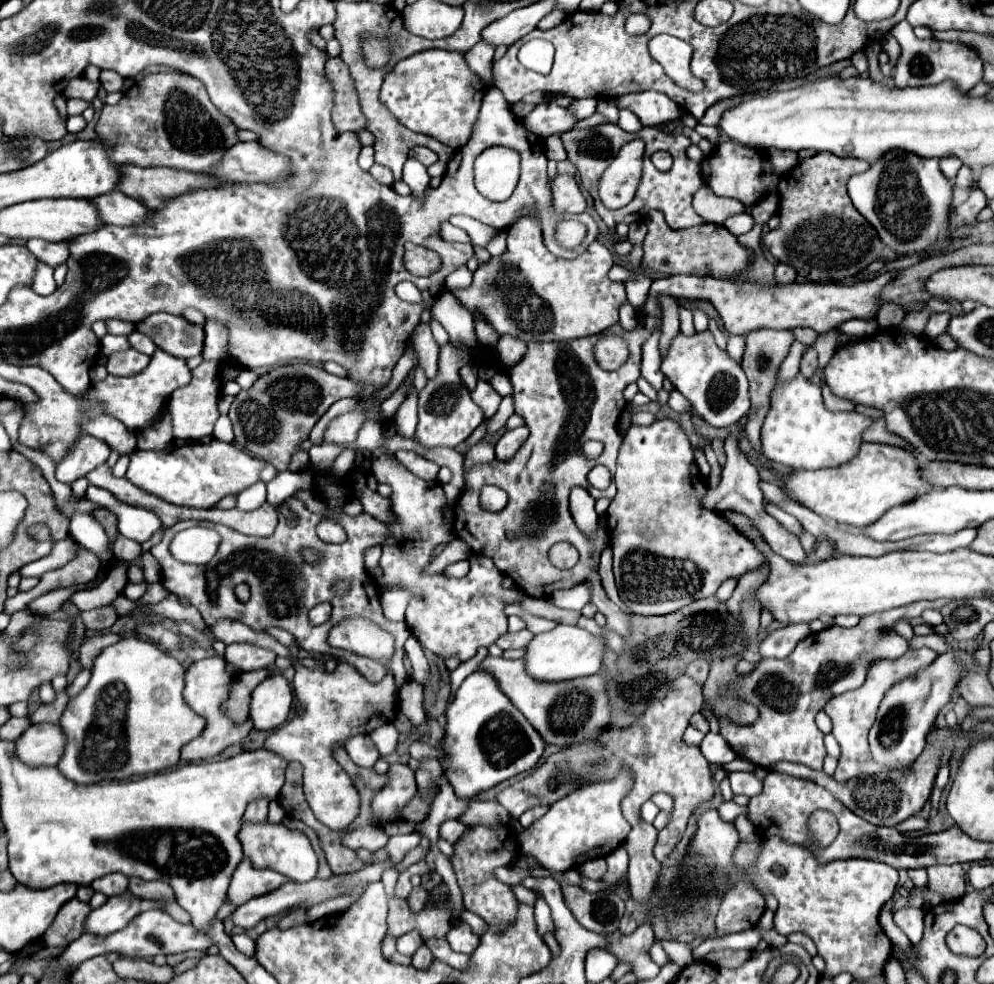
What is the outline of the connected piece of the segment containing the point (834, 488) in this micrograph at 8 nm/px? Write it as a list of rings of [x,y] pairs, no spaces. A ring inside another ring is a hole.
[[[863,443],[859,453],[837,467],[807,471],[799,469],[783,477],[785,493],[821,517],[835,519],[841,525],[867,527],[895,505],[913,501],[931,487],[919,477],[919,465],[911,453],[879,443]]]

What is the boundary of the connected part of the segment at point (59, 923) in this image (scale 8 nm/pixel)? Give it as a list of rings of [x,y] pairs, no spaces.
[[[69,899],[57,913],[53,925],[45,931],[43,943],[51,949],[63,949],[77,937],[81,937],[83,921],[91,907],[79,899]]]

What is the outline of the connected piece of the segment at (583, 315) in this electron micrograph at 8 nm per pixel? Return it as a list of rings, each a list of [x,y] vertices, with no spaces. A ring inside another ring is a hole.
[[[527,215],[527,217],[521,217],[509,229],[505,255],[495,257],[487,265],[479,267],[473,275],[473,283],[467,289],[455,291],[455,297],[465,307],[469,307],[471,313],[475,311],[483,313],[499,335],[513,333],[521,337],[525,343],[529,341],[569,341],[577,337],[597,335],[619,321],[619,303],[625,303],[627,297],[625,297],[623,283],[613,283],[607,277],[611,265],[613,265],[613,255],[601,241],[593,241],[593,245],[581,257],[573,261],[553,257],[543,245],[537,217]]]

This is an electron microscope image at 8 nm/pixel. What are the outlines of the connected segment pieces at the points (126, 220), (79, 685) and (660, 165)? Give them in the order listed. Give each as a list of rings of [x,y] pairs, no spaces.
[[[111,191],[105,195],[93,197],[89,201],[97,209],[103,223],[135,225],[135,223],[141,223],[149,213],[145,205],[141,205],[133,197],[127,197],[121,191]]]
[[[81,669],[81,671],[79,671],[79,675],[75,677],[75,681],[67,687],[67,691],[65,691],[65,693],[67,693],[69,697],[75,697],[75,695],[77,695],[77,693],[79,693],[87,683],[89,683],[89,677],[91,677],[91,673],[89,673],[87,669]]]
[[[655,153],[655,155],[651,157],[651,161],[653,161],[653,165],[655,165],[659,171],[669,171],[673,165],[673,158],[669,153]]]

